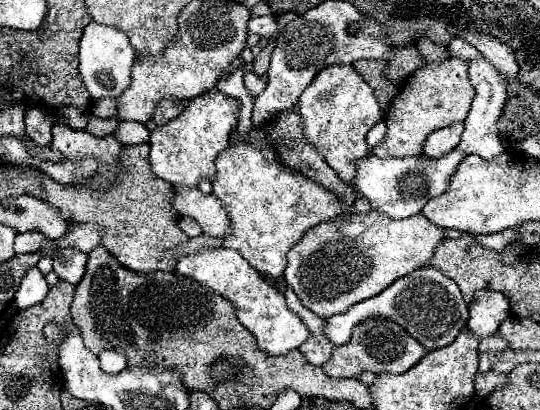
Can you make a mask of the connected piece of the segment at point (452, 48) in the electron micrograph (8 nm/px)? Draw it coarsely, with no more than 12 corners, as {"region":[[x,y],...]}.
{"region":[[451,38],[447,50],[451,56],[473,60],[477,48],[465,40]]}

